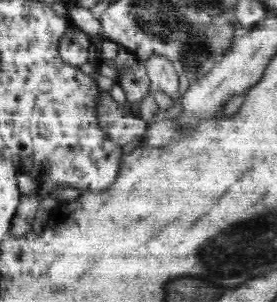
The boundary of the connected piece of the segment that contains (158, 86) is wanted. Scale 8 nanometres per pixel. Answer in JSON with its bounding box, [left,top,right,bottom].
[146,56,179,101]

